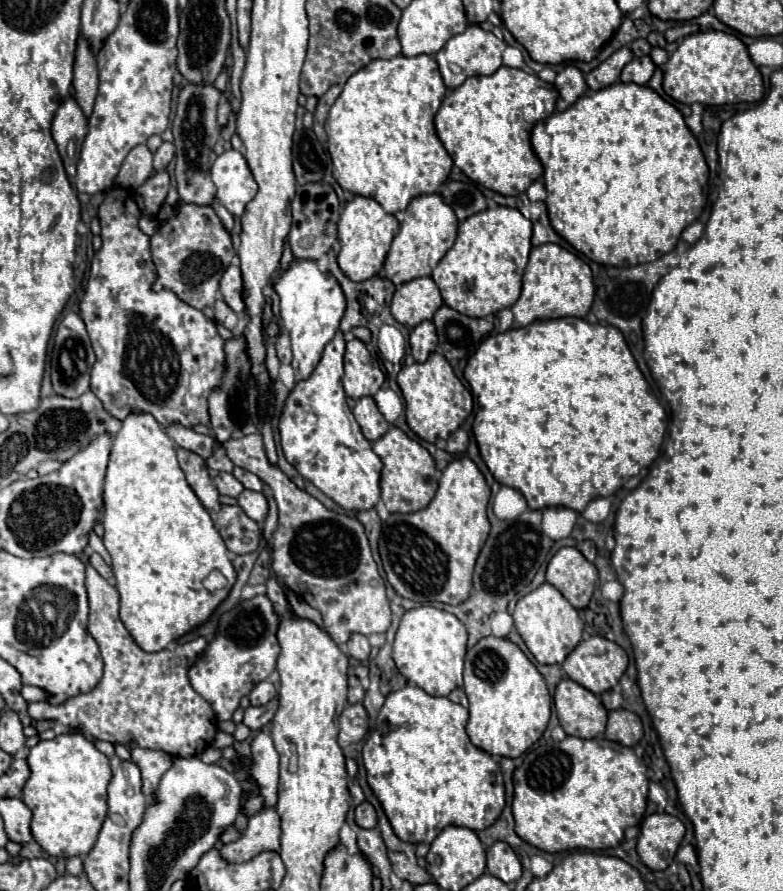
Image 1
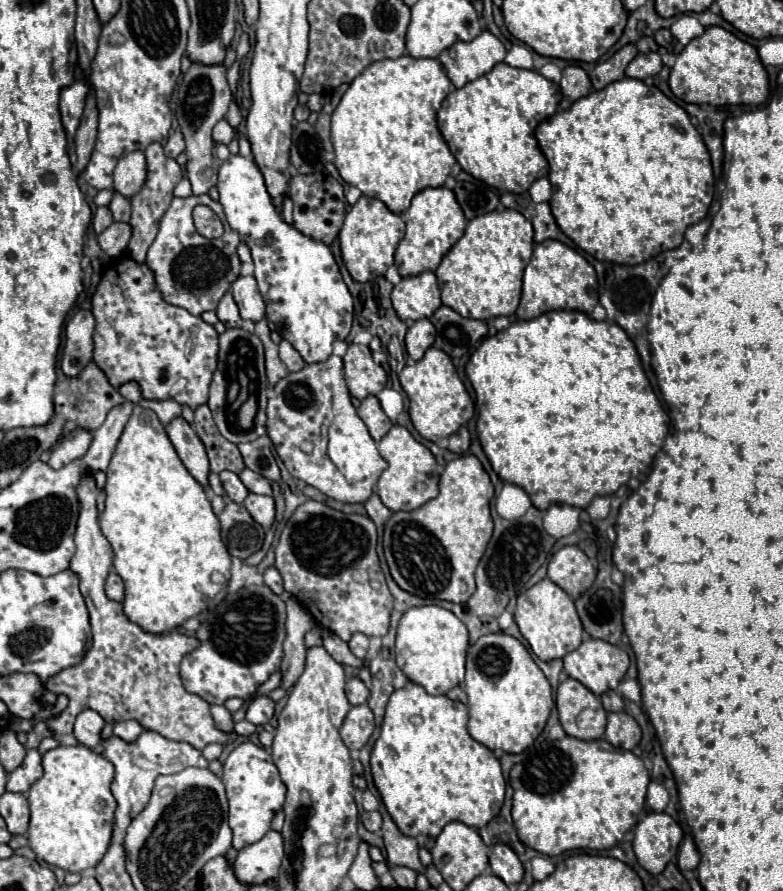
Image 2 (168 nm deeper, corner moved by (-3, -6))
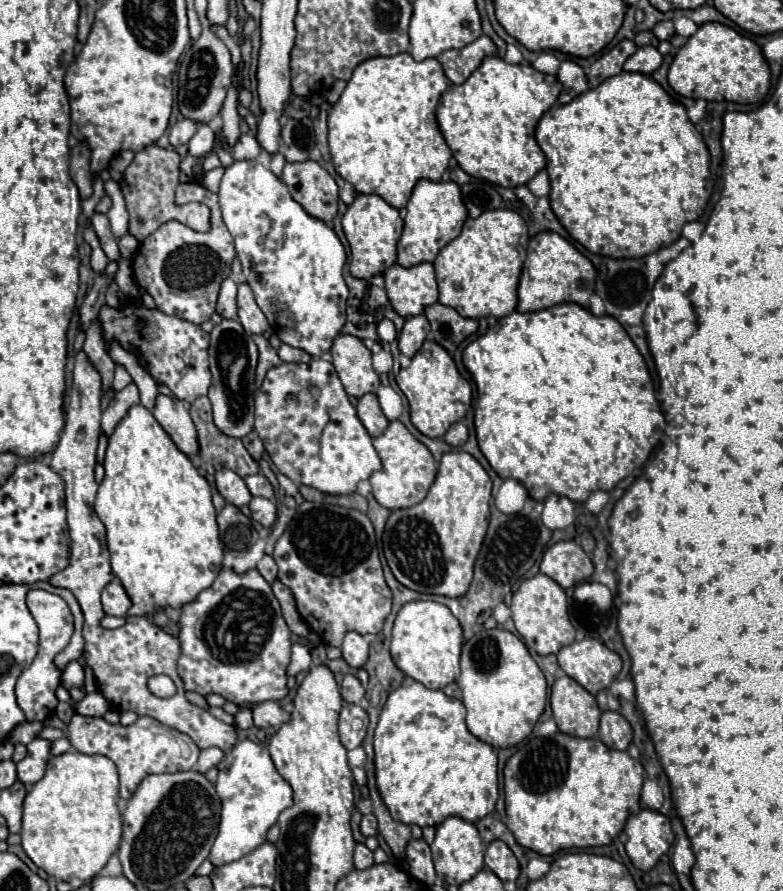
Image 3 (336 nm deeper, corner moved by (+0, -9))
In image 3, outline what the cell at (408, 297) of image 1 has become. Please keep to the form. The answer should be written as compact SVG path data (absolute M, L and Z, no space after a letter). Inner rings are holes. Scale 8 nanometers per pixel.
M393 264L385 270L387 296L393 310L403 316L417 316L423 310L437 302L437 280L433 264L417 264L413 268L403 268Z

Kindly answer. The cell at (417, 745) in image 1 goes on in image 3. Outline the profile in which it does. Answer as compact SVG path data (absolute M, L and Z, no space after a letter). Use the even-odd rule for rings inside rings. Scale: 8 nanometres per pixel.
M411 682L393 690L383 706L379 724L375 728L375 778L381 798L395 820L401 824L439 826L449 816L459 816L467 822L477 822L495 810L499 798L497 754L495 750L477 740L465 726L465 706L445 696L441 690L429 690L421 682Z

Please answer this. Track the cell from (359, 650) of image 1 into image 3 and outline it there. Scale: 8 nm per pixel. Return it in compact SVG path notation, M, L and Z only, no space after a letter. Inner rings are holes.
M347 632L343 646L341 646L343 658L351 668L361 668L367 662L367 654L369 654L369 642L357 634L357 632Z

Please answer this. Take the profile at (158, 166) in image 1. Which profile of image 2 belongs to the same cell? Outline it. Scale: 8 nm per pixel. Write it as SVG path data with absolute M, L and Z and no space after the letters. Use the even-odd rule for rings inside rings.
M178 129L178 131L174 131L174 133L168 137L168 141L166 141L166 145L164 145L164 153L166 153L168 157L178 157L182 151L184 151L184 135L182 135L182 131Z

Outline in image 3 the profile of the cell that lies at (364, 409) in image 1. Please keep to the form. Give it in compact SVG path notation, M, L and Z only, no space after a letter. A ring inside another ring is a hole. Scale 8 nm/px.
M365 394L363 398L359 398L357 416L363 422L363 426L367 428L369 436L373 436L373 438L381 436L385 432L385 428L389 426L389 420L381 412L381 406L379 406L379 400L375 394Z

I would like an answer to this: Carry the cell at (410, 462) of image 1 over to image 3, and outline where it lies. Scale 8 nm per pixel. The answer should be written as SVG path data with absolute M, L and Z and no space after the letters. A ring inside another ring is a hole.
M399 420L391 422L381 436L371 437L371 443L383 462L383 470L375 472L369 478L375 500L389 510L399 510L399 508L409 508L413 504L419 504L427 496L427 490L433 484L437 472L437 462L433 460L427 446L421 444Z

